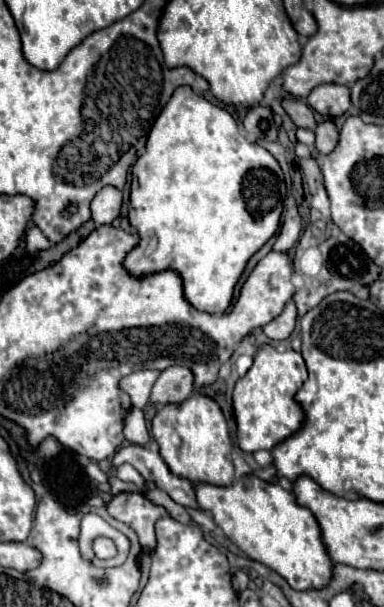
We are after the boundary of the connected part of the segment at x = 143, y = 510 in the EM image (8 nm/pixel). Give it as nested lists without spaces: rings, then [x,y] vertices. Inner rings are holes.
[[[122,491],[122,493],[114,495],[112,501],[106,505],[106,509],[114,519],[132,527],[140,537],[140,545],[150,547],[150,549],[154,547],[154,543],[152,543],[154,541],[154,535],[152,535],[154,523],[162,517],[170,517],[164,507],[152,503],[146,495],[136,493],[136,491],[134,493]]]

